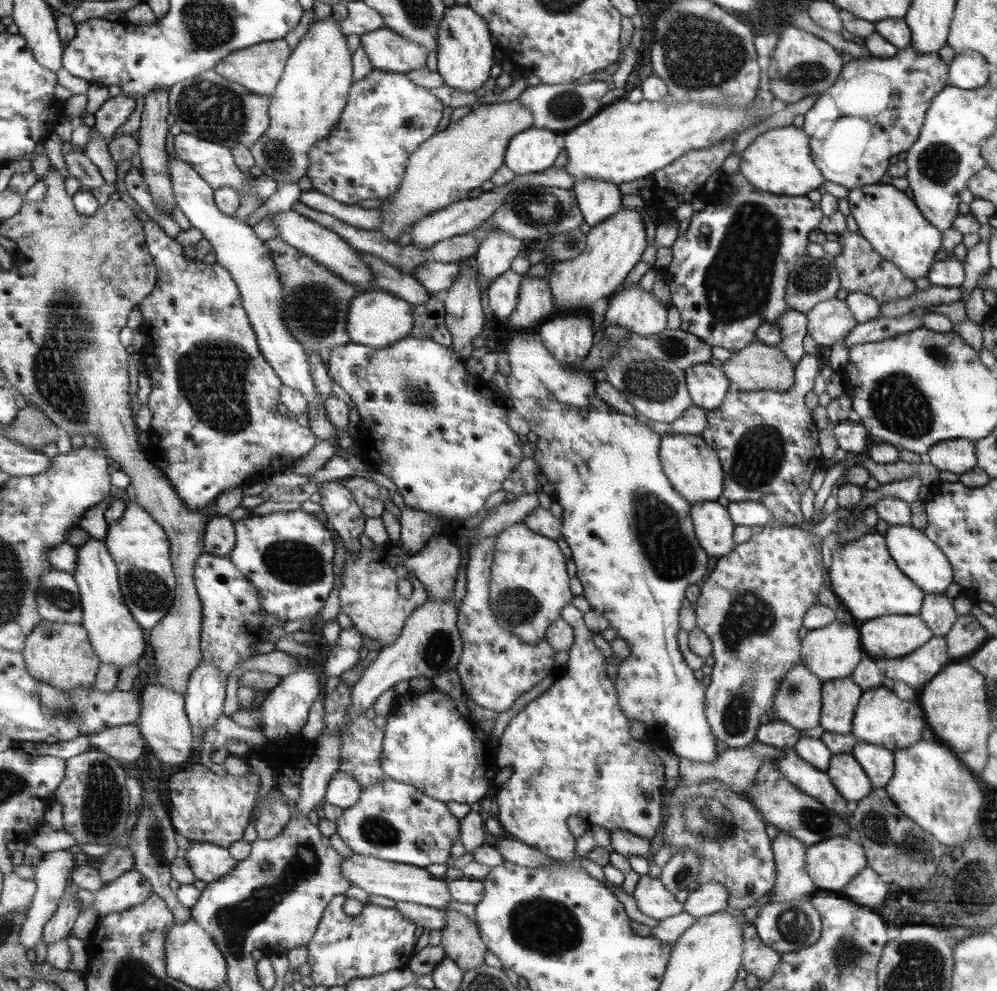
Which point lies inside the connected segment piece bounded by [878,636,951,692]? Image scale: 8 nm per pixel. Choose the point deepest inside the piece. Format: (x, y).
(919, 667)

